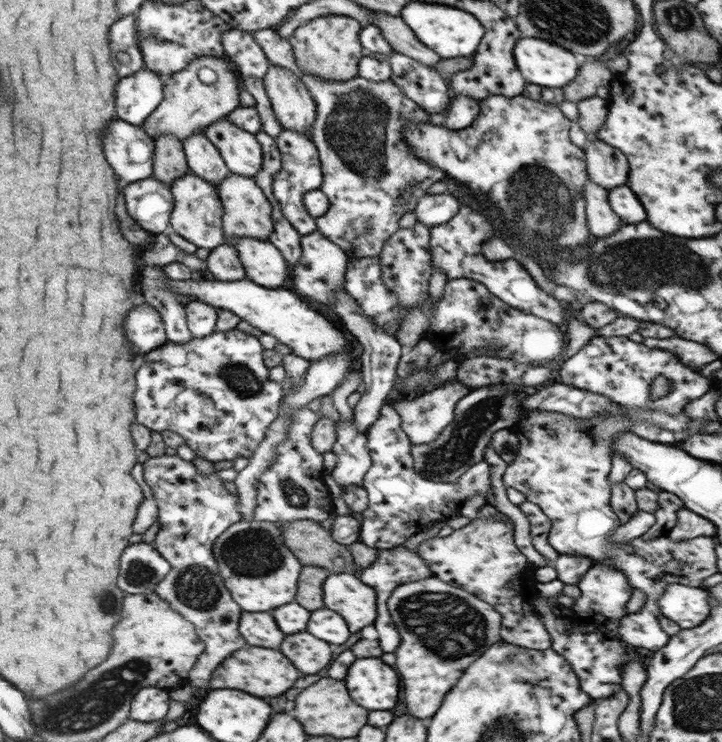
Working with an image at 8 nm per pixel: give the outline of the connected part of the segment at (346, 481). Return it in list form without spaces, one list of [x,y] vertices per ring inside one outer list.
[[[353,418],[346,422],[340,420],[336,426],[337,439],[331,451],[336,454],[337,463],[330,475],[343,488],[363,486],[363,478],[372,464],[367,436],[353,425]]]

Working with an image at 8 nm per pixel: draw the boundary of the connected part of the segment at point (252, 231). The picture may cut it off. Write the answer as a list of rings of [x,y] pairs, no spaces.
[[[232,172],[217,187],[223,204],[223,232],[225,239],[254,238],[266,241],[274,231],[272,207],[263,190],[253,178]]]

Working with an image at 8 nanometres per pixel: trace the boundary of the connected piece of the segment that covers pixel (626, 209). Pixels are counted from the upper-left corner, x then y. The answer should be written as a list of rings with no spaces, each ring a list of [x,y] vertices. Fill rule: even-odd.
[[[620,185],[608,190],[608,200],[612,210],[618,215],[621,223],[638,223],[646,220],[644,206],[628,185]]]

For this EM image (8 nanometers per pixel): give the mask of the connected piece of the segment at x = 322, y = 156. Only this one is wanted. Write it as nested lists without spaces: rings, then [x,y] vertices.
[[[276,28],[255,30],[251,32],[251,35],[262,47],[262,50],[265,52],[270,64],[277,65],[278,67],[290,68],[294,75],[302,78],[306,88],[309,90],[309,93],[312,95],[312,98],[316,103],[317,115],[313,127],[311,128],[311,139],[317,148],[319,161],[321,162],[321,171],[323,174],[323,181],[319,189],[329,198],[330,203],[327,213],[315,220],[318,232],[322,233],[322,236],[328,238],[337,246],[340,246],[340,248],[346,252],[346,256],[349,260],[358,260],[366,257],[379,257],[386,240],[399,230],[398,221],[400,221],[405,214],[415,212],[418,199],[428,194],[428,188],[430,188],[434,182],[440,181],[442,178],[445,179],[445,172],[443,170],[440,170],[437,166],[431,166],[431,164],[428,164],[425,160],[421,160],[421,158],[417,158],[417,156],[409,150],[409,146],[407,146],[405,138],[403,138],[403,134],[401,134],[404,125],[409,125],[410,123],[428,123],[430,114],[428,114],[425,110],[422,110],[413,100],[410,100],[410,98],[408,98],[400,90],[400,88],[391,81],[390,78],[388,80],[383,80],[382,82],[372,82],[362,78],[361,76],[356,76],[350,80],[340,82],[322,80],[321,78],[317,78],[316,74],[310,74],[309,72],[305,72],[305,70],[299,70],[289,39],[281,38],[281,36],[277,33]]]

